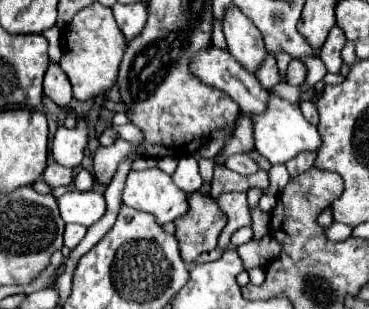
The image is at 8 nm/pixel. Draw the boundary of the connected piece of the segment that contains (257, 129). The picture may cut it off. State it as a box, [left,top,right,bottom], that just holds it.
[250,90,322,164]

